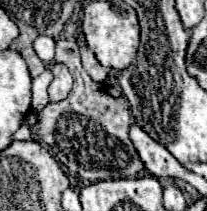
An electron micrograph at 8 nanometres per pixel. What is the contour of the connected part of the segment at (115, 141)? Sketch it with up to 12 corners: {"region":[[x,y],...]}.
{"region":[[56,42],[74,88],[38,112],[38,138],[84,180],[136,176],[124,94]]}

